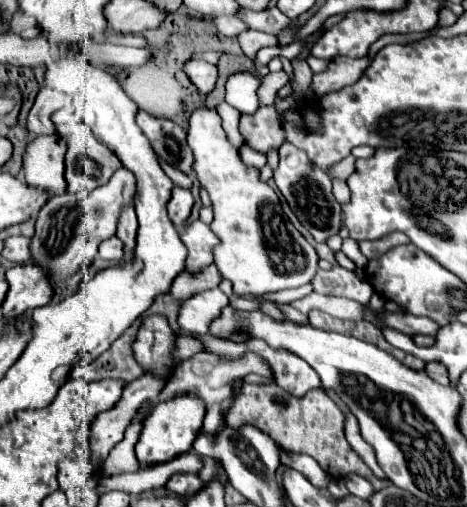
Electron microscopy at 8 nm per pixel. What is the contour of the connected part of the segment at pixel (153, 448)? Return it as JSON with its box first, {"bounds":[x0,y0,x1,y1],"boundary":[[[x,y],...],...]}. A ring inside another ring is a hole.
{"bounds":[136,397,204,467],"boundary":[[[172,397],[172,401],[164,401],[152,407],[144,421],[142,435],[136,443],[136,457],[142,467],[170,461],[192,449],[192,443],[202,429],[204,421],[204,401],[200,397]]]}

